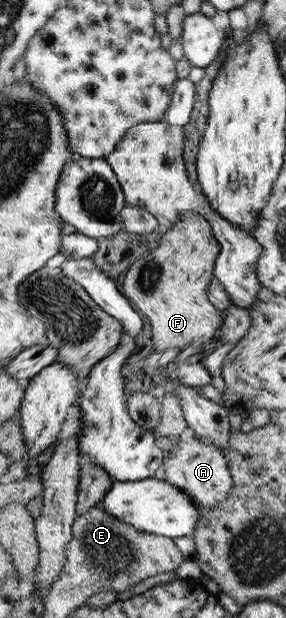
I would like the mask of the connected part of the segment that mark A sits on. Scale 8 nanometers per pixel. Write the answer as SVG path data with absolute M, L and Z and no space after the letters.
M195 433L181 437L179 445L167 453L164 465L167 481L180 486L189 495L193 495L193 499L201 508L207 508L207 510L217 508L217 505L222 504L232 492L234 482L231 464L224 450L208 443Z

